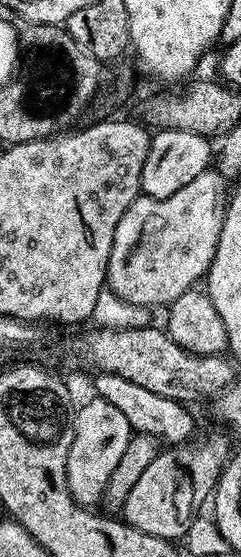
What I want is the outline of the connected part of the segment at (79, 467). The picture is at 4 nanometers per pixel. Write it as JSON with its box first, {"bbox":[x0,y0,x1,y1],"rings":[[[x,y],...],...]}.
{"bbox":[66,398,134,506],"rings":[[[91,398],[74,412],[74,442],[70,446],[70,454],[66,462],[68,489],[72,491],[72,499],[77,504],[96,506],[103,501],[106,482],[110,482],[110,474],[114,474],[114,466],[118,466],[134,429],[126,420],[126,414],[112,406],[110,402],[99,398]]]}

